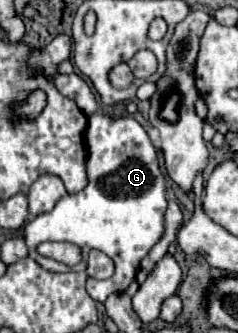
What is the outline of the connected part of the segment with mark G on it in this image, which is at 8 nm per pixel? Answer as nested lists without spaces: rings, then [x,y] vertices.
[[[94,113],[88,117],[86,129],[88,145],[88,185],[76,195],[62,197],[50,213],[34,217],[26,229],[24,239],[30,249],[30,257],[48,271],[70,271],[64,263],[46,259],[38,255],[36,247],[42,241],[70,241],[82,249],[86,255],[88,249],[104,251],[114,263],[116,271],[110,279],[94,281],[86,279],[86,291],[96,301],[106,301],[110,293],[126,291],[128,285],[136,279],[140,261],[164,235],[164,211],[166,201],[166,179],[158,165],[158,151],[152,145],[144,127],[132,115],[108,117]]]

